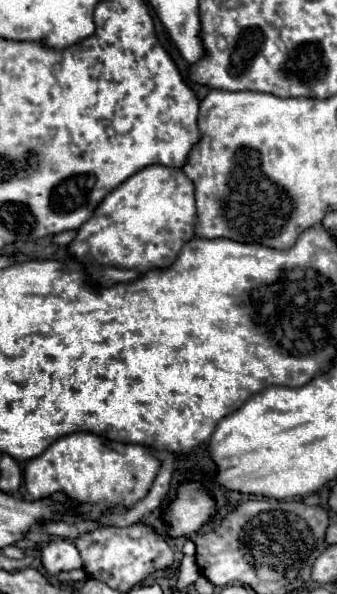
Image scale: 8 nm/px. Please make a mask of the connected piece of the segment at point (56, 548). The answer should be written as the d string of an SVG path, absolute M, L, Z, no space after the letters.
M54 538L42 548L42 564L48 574L60 574L82 568L82 558L70 540Z

